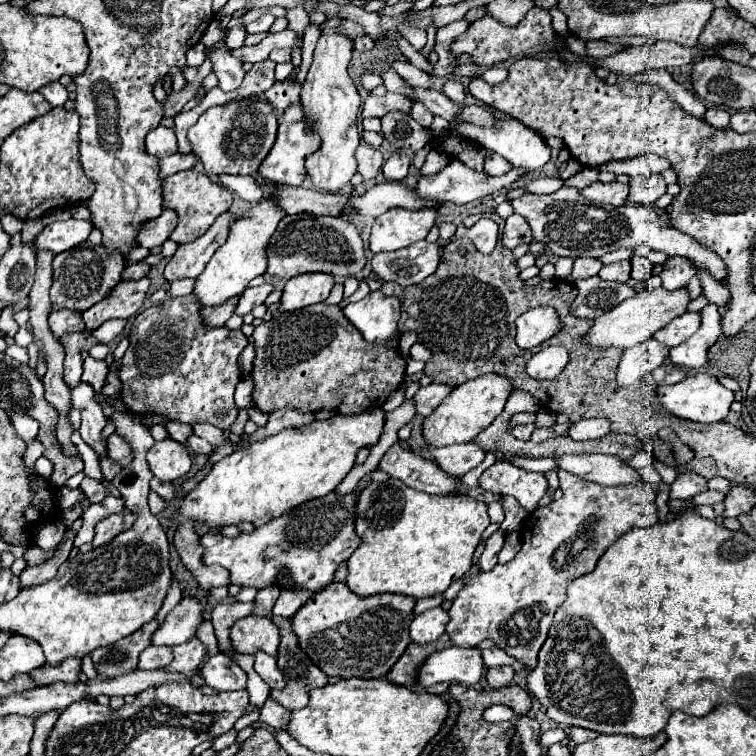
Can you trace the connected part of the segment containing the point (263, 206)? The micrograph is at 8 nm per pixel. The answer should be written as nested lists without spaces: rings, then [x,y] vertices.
[[[262,201],[232,223],[228,241],[212,255],[206,269],[196,277],[192,293],[196,295],[196,301],[200,303],[200,307],[222,305],[228,299],[242,295],[254,277],[264,275],[266,265],[268,265],[268,261],[264,257],[264,247],[266,247],[268,239],[272,237],[272,231],[276,231],[278,221],[284,215],[286,213],[282,209],[278,209],[272,201]]]

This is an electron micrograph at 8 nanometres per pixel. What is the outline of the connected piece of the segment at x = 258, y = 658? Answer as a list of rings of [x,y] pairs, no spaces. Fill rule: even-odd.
[[[256,653],[254,655],[254,671],[274,689],[282,689],[286,685],[282,673],[276,669],[276,659],[268,653]]]

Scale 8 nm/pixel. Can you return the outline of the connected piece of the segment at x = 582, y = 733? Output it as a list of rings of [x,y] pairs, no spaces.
[[[572,727],[570,729],[570,739],[578,745],[578,743],[584,743],[584,741],[592,741],[592,739],[596,739],[596,731],[588,731],[588,729],[580,729],[580,727]]]

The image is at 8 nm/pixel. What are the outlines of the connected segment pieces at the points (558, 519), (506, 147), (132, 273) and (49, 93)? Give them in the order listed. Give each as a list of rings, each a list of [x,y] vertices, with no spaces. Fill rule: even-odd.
[[[557,471],[559,488],[562,497],[546,507],[538,507],[528,515],[528,519],[522,523],[520,535],[522,535],[522,549],[516,553],[516,557],[506,565],[496,565],[488,573],[480,573],[478,577],[470,579],[466,587],[458,593],[456,601],[452,601],[450,607],[450,623],[446,625],[446,633],[458,647],[476,647],[480,641],[490,639],[500,649],[504,649],[508,655],[516,657],[520,663],[528,665],[530,669],[538,663],[538,651],[544,645],[544,639],[548,637],[548,629],[554,621],[556,609],[566,599],[568,585],[594,571],[598,559],[604,555],[604,551],[616,543],[626,531],[634,527],[650,527],[658,521],[656,505],[654,505],[654,491],[650,483],[640,485],[622,485],[622,487],[604,487],[600,483],[585,481],[566,471]]]
[[[512,117],[502,119],[502,123],[496,125],[496,127],[492,127],[492,129],[466,125],[466,127],[452,127],[452,131],[460,133],[464,139],[470,139],[470,141],[482,145],[482,147],[492,149],[494,153],[502,155],[516,169],[536,171],[536,169],[542,169],[550,161],[550,147],[544,143],[544,139],[536,131],[532,131],[530,127],[526,127],[524,123],[520,123],[518,119],[512,119]]]
[[[130,263],[124,267],[122,271],[122,281],[136,281],[136,279],[142,279],[146,277],[150,271],[150,265],[144,265],[144,263]]]
[[[50,83],[50,85],[42,87],[40,95],[44,95],[44,99],[48,99],[48,103],[52,107],[62,107],[68,101],[68,91],[60,83]]]

